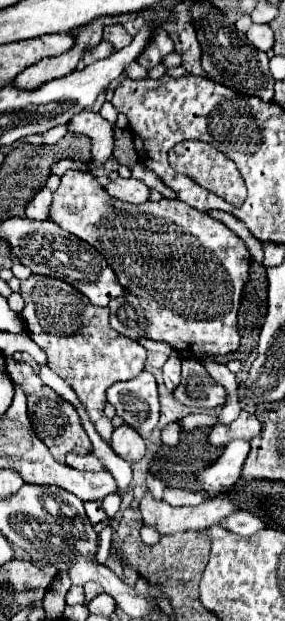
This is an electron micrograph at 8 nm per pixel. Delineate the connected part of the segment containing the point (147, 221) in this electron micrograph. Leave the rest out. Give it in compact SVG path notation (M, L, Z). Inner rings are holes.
M67 171L61 177L61 185L53 193L53 201L49 205L49 219L71 235L93 245L113 267L119 283L139 297L147 319L147 339L163 341L175 347L181 359L217 357L239 349L237 311L241 291L249 275L251 255L243 240L231 233L221 221L209 217L207 213L197 213L193 207L177 199L161 199L157 203L147 201L141 205L117 201L105 193L91 173L81 171ZM187 237L197 251L203 251L203 255L207 251L207 255L215 259L187 259Z

